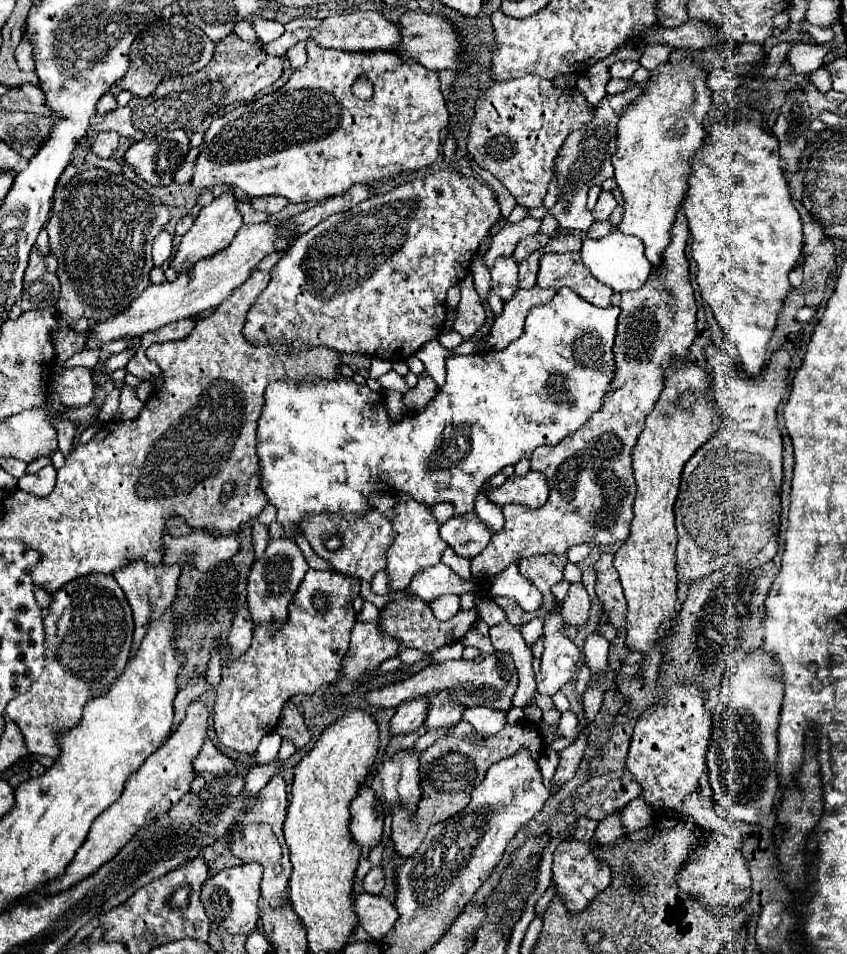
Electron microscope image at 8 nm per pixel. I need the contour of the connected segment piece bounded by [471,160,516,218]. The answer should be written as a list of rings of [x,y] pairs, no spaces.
[[[471,161],[471,167],[492,190],[494,190],[494,194],[496,194],[496,200],[498,200],[498,204],[500,204],[500,210],[502,210],[502,216],[504,218],[508,218],[508,214],[514,210],[514,206],[516,206],[516,200],[514,200],[514,196],[502,186],[502,182],[498,182],[490,172],[484,172],[484,170],[480,170],[478,166],[476,166],[475,161]]]

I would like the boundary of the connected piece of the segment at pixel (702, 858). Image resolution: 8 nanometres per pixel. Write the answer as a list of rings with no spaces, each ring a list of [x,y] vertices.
[[[708,832],[704,844],[694,852],[690,862],[686,862],[686,866],[682,868],[678,884],[682,890],[706,902],[718,916],[722,914],[732,916],[740,908],[744,908],[750,900],[750,872],[746,868],[746,860],[742,858],[738,846],[730,838],[718,832]]]

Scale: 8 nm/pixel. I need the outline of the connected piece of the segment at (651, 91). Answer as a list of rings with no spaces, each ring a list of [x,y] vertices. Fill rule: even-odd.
[[[684,62],[684,64],[676,64],[676,66],[674,66],[674,64],[662,64],[662,66],[658,66],[658,70],[656,70],[656,72],[650,76],[650,80],[646,82],[644,94],[638,98],[638,102],[634,102],[634,104],[626,110],[626,114],[622,114],[622,118],[620,118],[620,122],[618,122],[616,154],[612,156],[612,164],[614,164],[614,170],[616,170],[614,180],[616,180],[618,188],[620,188],[620,192],[622,192],[622,198],[624,198],[624,214],[622,214],[622,220],[620,220],[620,224],[618,224],[618,230],[620,230],[622,234],[638,236],[638,238],[644,242],[646,258],[650,260],[652,270],[658,270],[658,268],[662,266],[662,254],[664,254],[666,246],[670,244],[670,234],[664,234],[664,232],[666,232],[666,226],[670,226],[670,230],[672,230],[672,224],[674,224],[678,206],[680,206],[680,202],[682,202],[682,198],[684,198],[684,194],[686,194],[686,188],[688,188],[686,178],[688,178],[688,174],[690,174],[690,158],[700,150],[702,140],[704,140],[704,126],[702,126],[702,120],[704,120],[704,116],[706,116],[706,112],[708,112],[708,108],[710,108],[710,104],[712,104],[710,90],[706,88],[706,76],[708,76],[708,74],[706,74],[702,68],[698,68],[696,64],[692,64],[692,62]]]

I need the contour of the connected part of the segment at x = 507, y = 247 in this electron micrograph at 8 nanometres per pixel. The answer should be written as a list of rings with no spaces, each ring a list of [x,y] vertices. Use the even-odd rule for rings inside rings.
[[[532,216],[520,220],[518,224],[506,224],[506,226],[492,238],[490,250],[484,254],[484,264],[486,264],[488,268],[492,268],[494,262],[496,262],[496,258],[500,258],[500,256],[512,256],[516,244],[518,244],[522,238],[526,238],[526,236],[530,236],[530,234],[536,234],[538,228],[540,228],[540,220],[536,220],[536,218],[532,218]]]

